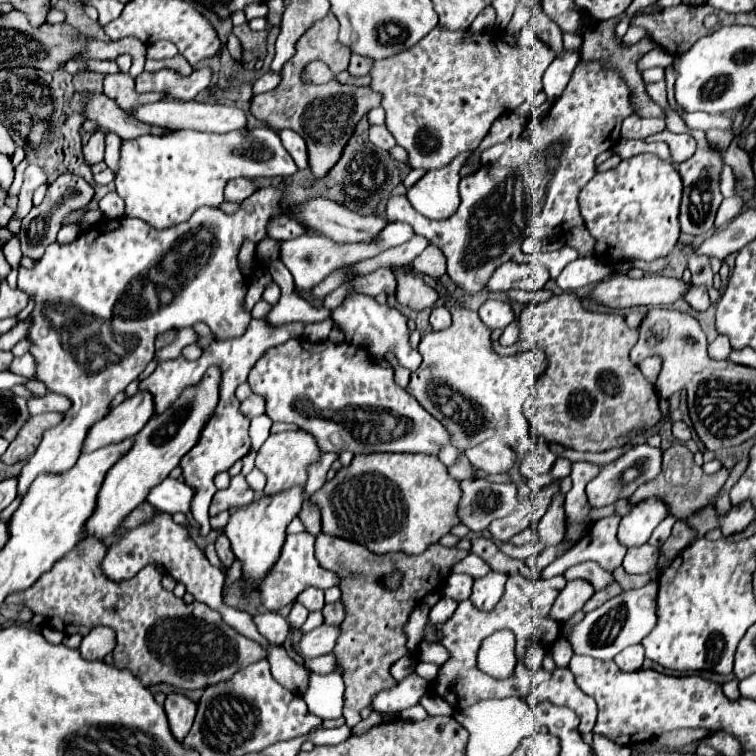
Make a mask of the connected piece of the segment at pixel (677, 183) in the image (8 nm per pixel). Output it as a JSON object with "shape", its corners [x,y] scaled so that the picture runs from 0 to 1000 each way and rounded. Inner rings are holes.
{"shape":[[[843,204],[829,212],[821,212],[819,220],[803,225],[803,228],[790,228],[790,233],[776,241],[776,246],[766,257],[766,272],[769,272],[769,286],[774,291],[776,304],[782,312],[790,317],[787,323],[787,341],[798,344],[803,349],[821,347],[821,344],[866,344],[877,341],[885,336],[885,331],[896,323],[898,315],[898,267],[901,267],[901,233],[896,222],[888,214],[874,212],[872,206],[861,204]]]}

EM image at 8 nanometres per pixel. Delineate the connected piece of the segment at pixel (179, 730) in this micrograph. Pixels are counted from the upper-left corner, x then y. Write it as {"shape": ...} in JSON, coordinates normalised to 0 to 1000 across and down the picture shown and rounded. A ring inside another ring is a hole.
{"shape":[[[226,915],[218,926],[218,942],[221,942],[229,974],[234,979],[242,979],[247,974],[247,968],[253,966],[253,958],[258,952],[261,929],[255,929],[253,923],[247,923],[242,918]]]}

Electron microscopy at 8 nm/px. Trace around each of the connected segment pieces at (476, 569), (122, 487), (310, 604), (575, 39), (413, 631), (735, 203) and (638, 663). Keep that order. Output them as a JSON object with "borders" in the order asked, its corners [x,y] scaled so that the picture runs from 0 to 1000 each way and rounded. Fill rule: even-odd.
{"borders":[[[[620,730],[615,735],[615,741],[610,741],[607,746],[602,746],[602,751],[597,751],[597,757],[612,757],[612,759],[620,759],[626,765],[636,765],[636,762],[644,762],[649,757],[649,751],[642,746],[639,738]]],[[[276,487],[263,511],[245,513],[224,542],[218,542],[208,553],[200,553],[197,561],[189,563],[189,569],[179,577],[176,593],[163,603],[163,608],[157,606],[152,616],[142,624],[136,646],[128,656],[128,672],[112,693],[112,712],[120,709],[136,714],[147,709],[163,693],[163,688],[194,661],[194,651],[205,646],[205,640],[213,640],[224,630],[224,624],[237,614],[245,598],[253,595],[253,590],[258,590],[263,571],[269,569],[287,537],[290,503],[290,487]]],[[[409,775],[393,788],[393,796],[398,796],[406,807],[425,807],[427,799],[430,799],[430,786],[427,786],[425,778]]],[[[750,42],[750,45],[745,45],[745,58],[747,58],[747,66],[750,69],[763,69],[766,63],[769,63],[769,48],[766,45],[755,45],[755,42]]],[[[557,799],[554,804],[549,804],[549,810],[544,810],[541,820],[538,820],[538,831],[536,831],[536,841],[538,841],[538,860],[546,862],[549,852],[554,852],[554,836],[560,836],[560,825],[565,825],[565,810],[570,804],[565,799]]],[[[970,259],[970,262],[959,262],[951,272],[951,280],[948,280],[948,291],[946,291],[946,299],[956,299],[962,296],[964,291],[970,291],[983,275],[983,265],[978,259]]],[[[840,852],[840,854],[827,857],[824,862],[819,862],[819,868],[813,868],[813,878],[816,878],[821,886],[837,889],[837,886],[845,886],[845,884],[851,881],[851,870],[853,870],[851,852]]]]}

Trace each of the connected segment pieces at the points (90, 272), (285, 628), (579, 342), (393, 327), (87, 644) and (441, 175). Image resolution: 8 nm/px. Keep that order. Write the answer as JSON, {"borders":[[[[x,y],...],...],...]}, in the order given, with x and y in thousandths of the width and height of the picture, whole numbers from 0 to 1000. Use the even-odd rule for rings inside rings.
{"borders":[[[[343,249],[343,251],[335,254],[327,265],[319,267],[319,275],[316,275],[308,286],[292,280],[290,275],[263,275],[250,291],[245,291],[242,296],[218,302],[216,307],[205,307],[205,302],[194,302],[194,296],[189,296],[189,291],[179,291],[179,288],[171,288],[171,286],[165,286],[163,291],[160,291],[160,288],[152,288],[152,291],[134,291],[131,296],[123,296],[115,307],[110,307],[110,310],[107,310],[99,320],[94,320],[94,323],[86,323],[86,325],[78,325],[75,320],[67,323],[67,325],[62,328],[62,333],[57,336],[57,341],[54,341],[41,357],[38,357],[38,354],[25,354],[25,370],[22,370],[25,381],[28,381],[30,386],[46,392],[46,407],[44,407],[46,429],[44,429],[44,434],[38,437],[38,447],[41,447],[41,452],[44,452],[41,468],[44,468],[46,476],[52,479],[49,500],[57,503],[57,505],[62,508],[62,516],[75,519],[75,521],[83,521],[83,524],[94,526],[94,532],[97,532],[97,537],[91,540],[91,545],[86,545],[83,558],[81,558],[78,563],[73,563],[73,566],[65,566],[65,569],[57,574],[57,582],[54,582],[49,598],[46,598],[46,601],[41,603],[41,608],[30,616],[30,622],[28,622],[28,627],[25,627],[25,659],[30,659],[30,656],[36,653],[36,646],[41,643],[41,638],[46,635],[46,630],[52,630],[52,627],[57,627],[57,624],[60,624],[60,627],[83,627],[83,624],[89,624],[89,622],[102,611],[102,606],[104,606],[104,601],[107,601],[110,579],[112,579],[112,574],[115,574],[115,566],[118,566],[126,556],[134,556],[134,553],[142,548],[144,532],[147,532],[157,519],[163,519],[163,516],[165,516],[165,513],[168,513],[168,511],[171,511],[171,508],[192,489],[192,484],[202,476],[205,447],[210,444],[210,439],[218,439],[218,437],[226,437],[226,434],[247,434],[247,431],[255,431],[258,426],[274,426],[276,434],[284,439],[287,450],[300,450],[300,447],[316,447],[316,444],[321,444],[321,437],[327,437],[327,429],[332,426],[332,413],[324,410],[327,368],[324,368],[324,365],[319,362],[319,357],[316,357],[313,333],[316,333],[319,320],[321,320],[324,315],[337,317],[337,320],[345,320],[345,315],[353,312],[353,310],[351,310],[351,299],[353,299],[356,288],[358,288],[361,283],[380,280],[380,275],[369,275],[369,262],[372,262],[372,251],[366,251],[366,249]],[[94,410],[97,410],[97,413],[104,410],[107,415],[115,415],[115,418],[120,418],[120,421],[128,421],[128,423],[142,426],[152,442],[168,444],[171,450],[176,450],[176,452],[179,452],[179,458],[176,458],[179,463],[171,463],[171,466],[147,466],[147,463],[142,463],[142,471],[139,471],[139,463],[134,463],[136,468],[131,468],[128,460],[131,460],[134,455],[112,455],[112,450],[107,450],[107,439],[104,439],[104,437],[94,434],[94,437],[89,439],[89,437],[81,434],[78,421],[99,421],[99,418],[94,415]],[[107,466],[112,466],[112,476],[107,476],[107,471],[104,471]]],[[[351,810],[335,817],[340,825],[340,833],[358,849],[358,852],[374,852],[382,841],[382,823],[366,810]]],[[[742,386],[724,399],[697,402],[687,418],[689,439],[679,458],[660,458],[655,463],[663,468],[679,468],[692,463],[718,463],[724,471],[724,487],[710,500],[700,529],[694,529],[694,550],[702,563],[702,577],[718,577],[724,585],[739,585],[758,595],[800,598],[813,590],[827,587],[827,574],[837,566],[864,566],[874,556],[872,526],[858,505],[851,500],[848,489],[832,479],[832,463],[840,458],[843,437],[835,437],[824,418],[776,413],[766,394],[755,386]]],[[[464,384],[456,392],[456,397],[443,410],[438,410],[438,423],[456,439],[456,450],[462,455],[485,460],[488,466],[493,466],[499,471],[509,471],[509,466],[517,463],[525,471],[525,476],[544,492],[549,492],[554,487],[557,468],[541,458],[538,421],[515,405],[504,405],[493,392]]],[[[128,828],[110,844],[104,862],[112,873],[136,873],[149,857],[152,857],[152,836],[142,828]]],[[[624,201],[604,206],[594,220],[581,225],[567,225],[552,243],[538,254],[541,267],[565,288],[583,291],[594,288],[607,272],[607,225]]]]}

